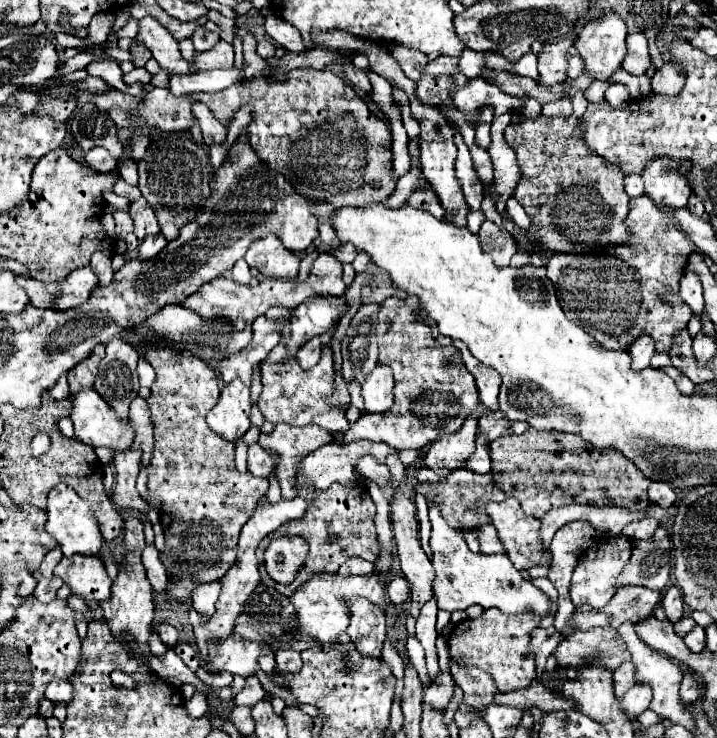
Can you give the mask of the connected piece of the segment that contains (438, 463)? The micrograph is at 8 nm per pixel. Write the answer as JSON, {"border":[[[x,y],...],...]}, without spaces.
{"border":[[[469,417],[465,425],[451,435],[435,441],[425,453],[425,467],[439,477],[447,477],[455,469],[465,469],[467,459],[475,453],[477,417]]]}

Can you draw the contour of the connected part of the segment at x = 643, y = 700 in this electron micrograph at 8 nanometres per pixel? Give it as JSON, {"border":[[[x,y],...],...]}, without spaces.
{"border":[[[635,685],[633,689],[629,689],[629,693],[625,693],[625,697],[619,701],[621,703],[621,709],[623,713],[629,717],[629,719],[635,719],[639,717],[651,703],[651,687],[649,685]]]}

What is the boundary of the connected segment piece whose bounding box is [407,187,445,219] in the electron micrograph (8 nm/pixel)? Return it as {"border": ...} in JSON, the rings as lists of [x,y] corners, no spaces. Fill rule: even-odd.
{"border":[[[423,187],[411,193],[411,197],[407,199],[407,205],[413,205],[417,209],[427,209],[433,217],[441,219],[445,215],[445,209],[441,205],[441,201],[437,201],[437,195],[433,193],[431,187]]]}

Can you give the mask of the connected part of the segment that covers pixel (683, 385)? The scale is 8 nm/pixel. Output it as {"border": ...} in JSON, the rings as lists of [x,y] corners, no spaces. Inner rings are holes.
{"border":[[[663,367],[663,371],[677,383],[677,387],[681,389],[681,393],[685,393],[685,395],[691,395],[693,393],[693,389],[695,389],[695,383],[689,379],[689,377],[685,377],[679,369],[675,369],[675,367]]]}

